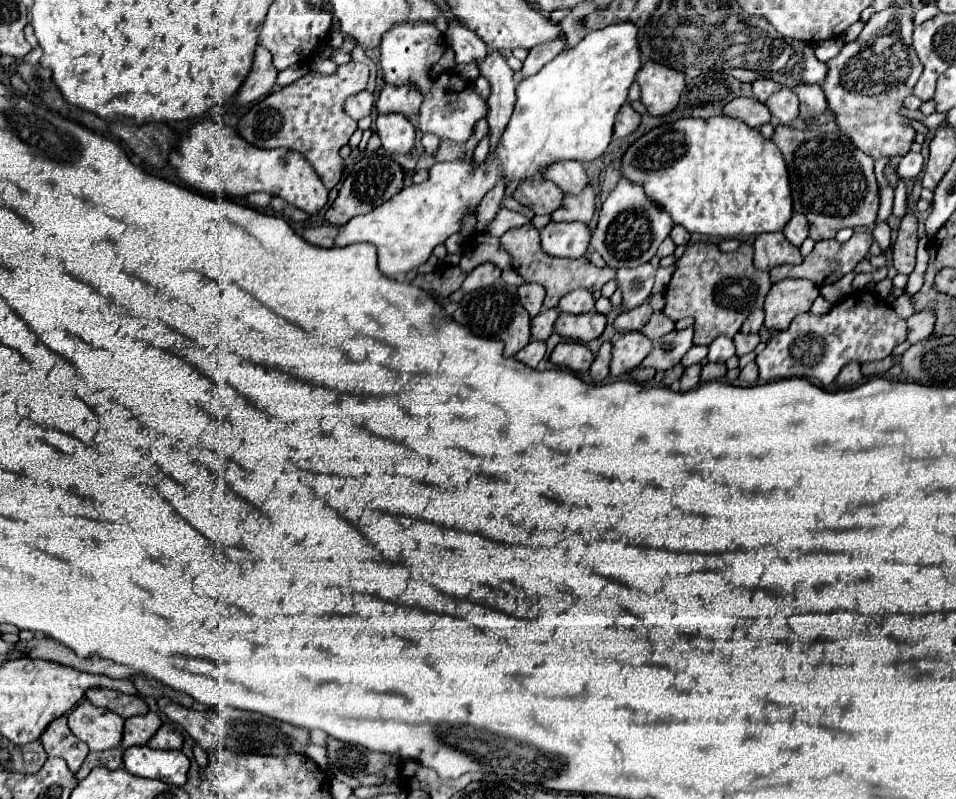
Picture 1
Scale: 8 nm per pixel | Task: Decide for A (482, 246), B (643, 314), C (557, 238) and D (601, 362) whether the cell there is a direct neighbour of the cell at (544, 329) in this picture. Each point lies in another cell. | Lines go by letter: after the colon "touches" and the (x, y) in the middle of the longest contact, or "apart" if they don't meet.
A: apart
B: apart
C: apart
D: apart

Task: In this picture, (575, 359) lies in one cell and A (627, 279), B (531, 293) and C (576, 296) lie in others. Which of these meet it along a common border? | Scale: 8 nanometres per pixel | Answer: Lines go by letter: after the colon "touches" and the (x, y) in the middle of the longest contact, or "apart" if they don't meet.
A: apart
B: apart
C: apart

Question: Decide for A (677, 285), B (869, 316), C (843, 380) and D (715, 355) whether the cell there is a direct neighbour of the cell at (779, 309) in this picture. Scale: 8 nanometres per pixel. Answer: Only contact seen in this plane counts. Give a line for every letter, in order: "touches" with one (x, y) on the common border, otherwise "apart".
A: touches (766, 295)
B: touches (791, 321)
C: apart
D: apart

